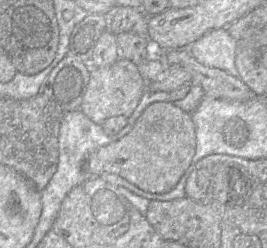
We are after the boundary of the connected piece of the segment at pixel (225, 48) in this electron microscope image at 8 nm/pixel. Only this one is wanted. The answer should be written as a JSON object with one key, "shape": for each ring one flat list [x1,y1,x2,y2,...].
{"shape":[[227,27,212,30,188,47,189,53,201,64,221,69,239,76,235,60,238,41,227,31]]}

